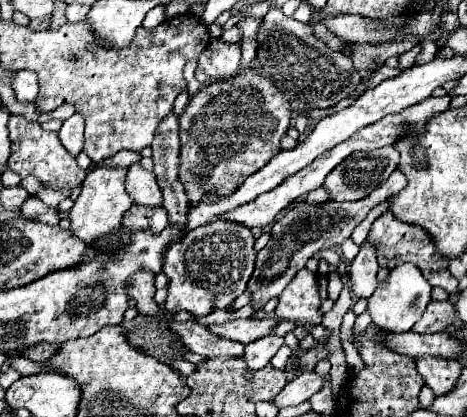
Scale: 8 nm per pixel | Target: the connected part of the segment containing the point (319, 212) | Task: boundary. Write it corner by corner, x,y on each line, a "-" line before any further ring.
394,171
384,185
380,185
376,191
372,191
364,199
346,201
346,203
326,201
326,203
316,203
316,205
302,199
296,205
288,207
284,215
272,223
272,237
266,243
266,247
258,251
254,275
250,277
250,283
246,285
246,291
252,291
250,305
254,309
262,309
266,301
278,297
316,251
342,245
342,241
350,237
354,227
364,221
364,217
368,215
372,207
376,207
378,203
384,203
390,195
398,193
404,185
406,185
406,177
400,171

